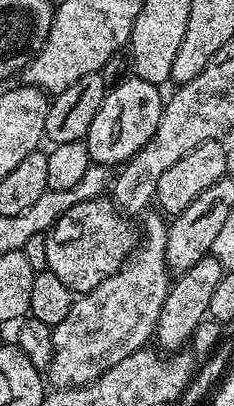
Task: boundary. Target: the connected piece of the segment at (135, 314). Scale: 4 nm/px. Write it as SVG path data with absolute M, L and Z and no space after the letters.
M160 215L148 216L144 217L145 232L143 228L137 247L133 249L124 266L111 274L111 278L99 282L95 290L78 295L65 319L53 328L53 353L47 369L47 380L54 389L81 388L84 384L95 382L103 374L107 374L111 366L119 366L123 358L135 354L154 339L159 310L163 310L163 302L167 298L171 283L171 273L165 264L169 225Z

